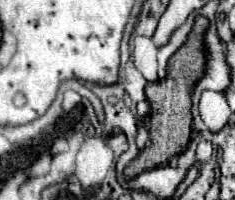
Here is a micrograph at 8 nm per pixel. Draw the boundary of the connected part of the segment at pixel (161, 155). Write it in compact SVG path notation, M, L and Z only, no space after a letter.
M197 16L193 30L189 32L187 42L169 58L169 68L167 68L167 78L163 82L155 82L155 84L147 84L145 88L145 96L151 104L151 112L149 112L149 142L135 160L131 160L125 168L125 176L137 176L139 172L157 168L165 162L169 162L169 158L173 158L175 154L183 152L189 144L189 136L191 136L191 88L195 86L195 82L199 80L199 76L203 76L205 72L205 54L203 54L203 34L207 30L209 22L205 16Z

